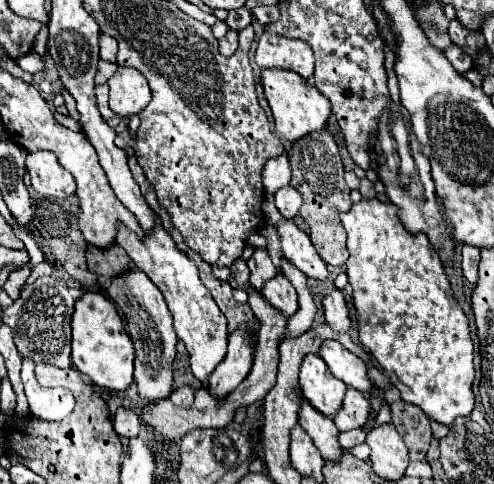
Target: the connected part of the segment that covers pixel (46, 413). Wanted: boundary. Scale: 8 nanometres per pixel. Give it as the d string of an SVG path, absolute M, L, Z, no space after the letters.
M22 357L22 383L24 391L30 403L30 413L38 419L52 421L52 419L64 419L74 409L74 397L68 389L56 389L48 391L38 385L34 375L34 363L28 357Z

